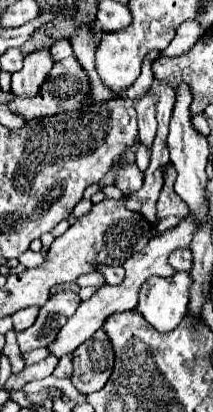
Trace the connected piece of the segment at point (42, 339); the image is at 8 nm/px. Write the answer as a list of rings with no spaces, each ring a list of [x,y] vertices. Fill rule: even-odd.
[[[57,292],[47,300],[47,304],[39,310],[39,316],[31,328],[25,332],[17,332],[17,344],[21,352],[31,352],[41,346],[49,346],[57,332],[77,310],[79,296],[75,292]]]

